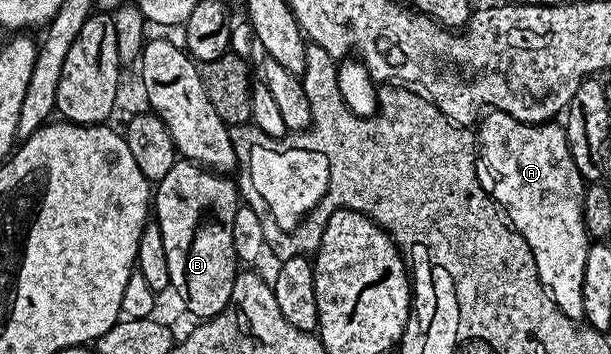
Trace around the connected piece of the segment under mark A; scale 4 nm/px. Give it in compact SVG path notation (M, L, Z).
M489 110L476 127L477 172L481 187L493 198L503 211L510 226L520 238L527 240L535 256L541 283L563 313L574 320L584 319L583 267L587 265L587 252L591 239L585 227L583 204L587 183L581 178L568 148L564 129L557 124L534 124L520 122L502 110Z

